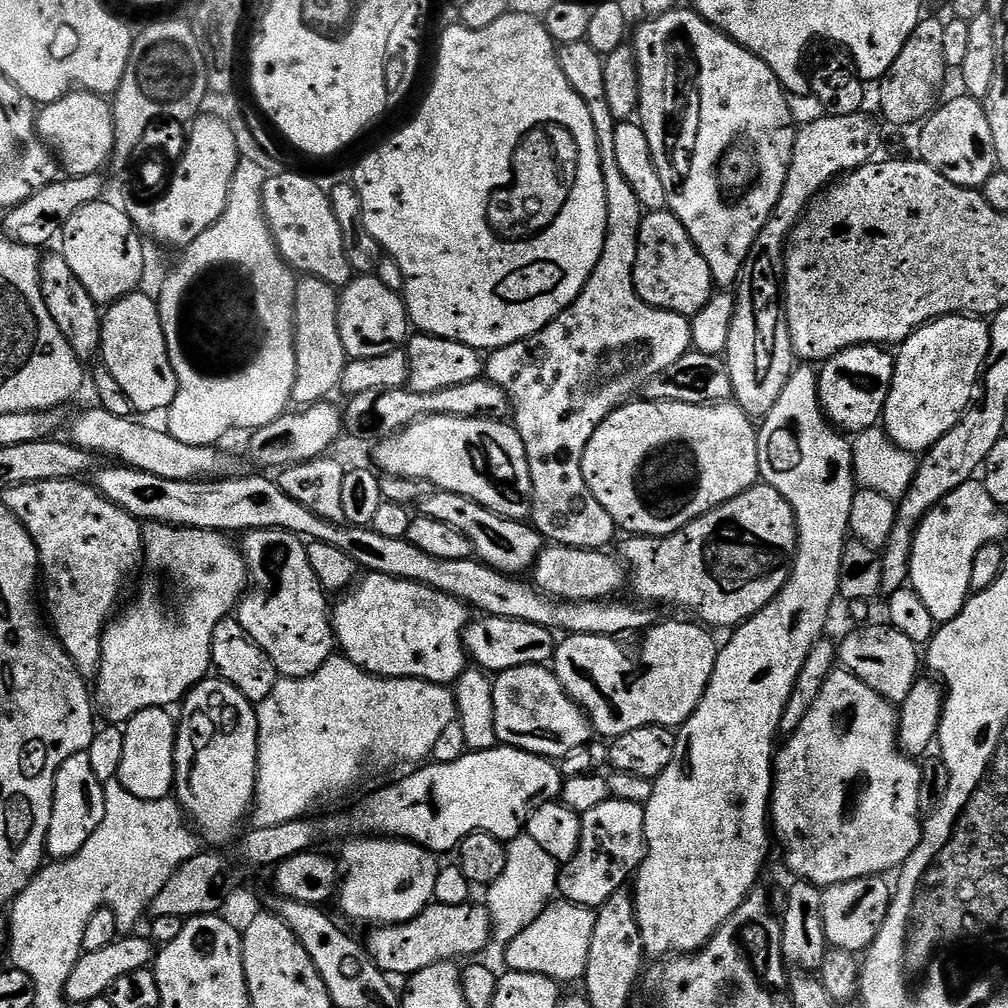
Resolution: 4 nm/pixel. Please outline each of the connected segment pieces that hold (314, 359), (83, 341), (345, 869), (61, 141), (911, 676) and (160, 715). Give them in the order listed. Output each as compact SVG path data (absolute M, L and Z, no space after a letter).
M317 276L297 279L296 301L296 343L297 376L294 378L291 403L307 406L327 401L328 396L340 387L342 370L346 363L346 353L340 337L340 301L333 285Z
M62 254L45 255L40 262L40 284L44 287L46 310L50 310L50 318L54 318L54 326L62 330L62 338L70 342L70 350L82 362L97 359L100 356L100 326L102 323L101 305L86 294L86 286L74 278L74 270L70 270L70 262Z
M352 838L344 848L342 860L342 883L338 889L340 908L352 920L367 926L386 924L404 924L414 919L434 900L434 884L438 882L441 865L436 864L437 857L420 844L411 844L408 840L395 838Z
M74 91L68 93L68 95L63 96L58 102L53 104L45 104L39 109L38 115L36 117L36 131L40 134L40 139L52 149L53 153L58 157L58 163L68 176L94 176L101 171L100 167L103 164L107 165L112 158L112 151L116 145L116 119L112 117L112 106L111 103L105 97L98 96L94 92L82 92Z
M860 626L857 632L852 632L844 641L838 644L838 664L845 672L853 672L862 682L866 682L866 686L870 686L870 690L874 690L878 695L891 700L893 704L899 706L903 704L905 698L910 694L910 690L914 686L914 682L922 672L922 656L918 653L918 645L910 638L906 638L906 634L902 634L891 626L885 628L864 628L868 626Z
M167 708L138 710L138 714L123 725L126 743L116 779L127 792L134 794L134 798L166 800L173 795L176 786L176 725L173 713Z

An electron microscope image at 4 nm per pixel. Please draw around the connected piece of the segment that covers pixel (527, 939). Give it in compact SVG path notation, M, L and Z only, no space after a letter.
M565 900L553 901L534 923L505 947L507 969L542 974L560 984L583 979L595 921L596 912L593 909L579 907Z

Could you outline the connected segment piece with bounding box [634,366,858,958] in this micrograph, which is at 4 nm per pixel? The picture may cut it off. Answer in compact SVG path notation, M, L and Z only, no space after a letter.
M812 366L793 367L790 378L786 386L782 386L782 394L778 402L768 411L768 415L763 417L756 433L758 442L758 466L760 467L760 480L763 483L774 486L796 515L796 559L790 565L788 580L784 583L781 590L769 604L758 614L751 616L749 620L744 621L731 633L728 641L723 641L722 647L716 653L716 665L714 674L708 683L708 689L705 690L700 704L694 710L694 714L684 724L680 725L676 737L676 749L674 758L666 770L657 776L653 786L652 793L647 804L644 805L644 843L646 851L644 861L634 877L634 899L636 902L636 917L640 933L644 939L644 951L649 957L664 958L669 954L691 954L699 952L707 944L708 939L725 924L742 906L742 902L757 887L756 879L760 876L760 867L764 864L764 859L768 856L768 836L770 840L770 805L772 802L772 777L774 775L774 749L777 747L776 736L780 732L780 723L782 714L788 705L790 694L794 690L794 682L798 682L798 674L810 654L810 650L825 635L824 627L828 624L828 611L832 608L832 603L837 602L840 595L839 582L840 571L842 570L843 550L846 543L850 540L850 506L854 494L858 491L856 476L852 472L852 446L849 437L845 433L837 430L824 415L820 405L820 395L818 394L818 372Z

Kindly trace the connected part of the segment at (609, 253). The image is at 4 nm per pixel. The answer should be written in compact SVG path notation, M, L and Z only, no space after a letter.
M587 40L559 45L558 55L562 74L574 86L574 90L586 102L594 118L596 141L600 147L600 165L606 182L606 206L608 207L608 229L598 258L598 266L590 274L586 286L576 301L564 312L559 312L542 330L525 340L514 342L505 348L497 348L487 357L486 378L498 386L510 401L510 420L526 446L526 458L530 462L532 475L532 514L530 523L545 541L565 548L607 549L608 543L618 535L614 518L590 494L586 478L582 474L582 458L594 430L617 408L623 408L643 389L654 374L662 374L666 366L678 362L692 348L692 321L676 312L664 312L650 306L636 292L632 267L638 254L638 234L642 209L630 182L618 170L618 158L614 158L614 130L617 121L612 119L610 106L606 102L604 89L604 56L594 50Z

